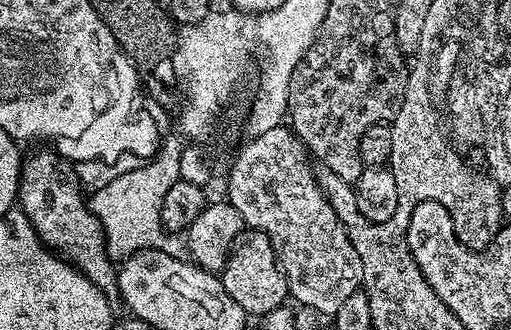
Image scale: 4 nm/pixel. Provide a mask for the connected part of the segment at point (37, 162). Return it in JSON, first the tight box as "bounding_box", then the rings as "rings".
{"bounding_box":[19,148,119,300],"rings":[[[40,148],[37,154],[23,159],[20,167],[19,209],[30,220],[34,232],[45,246],[60,257],[71,262],[110,300],[119,297],[116,283],[118,273],[108,254],[104,228],[86,205],[86,194],[76,177],[76,167],[67,158],[61,158],[52,148]]]}

